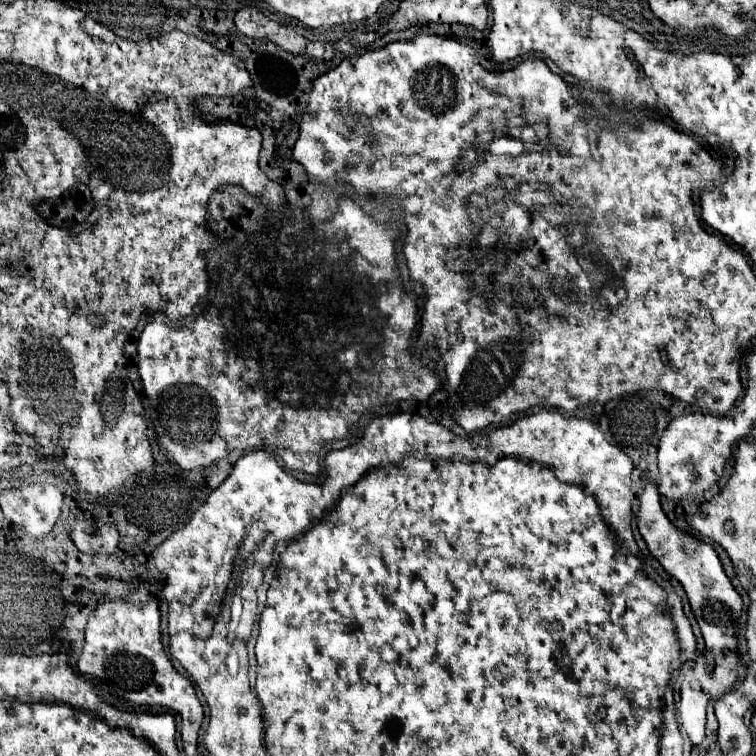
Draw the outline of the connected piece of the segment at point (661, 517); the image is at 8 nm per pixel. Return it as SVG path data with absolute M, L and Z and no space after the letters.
M647 485L645 491L641 493L641 505L639 505L639 513L637 513L637 527L639 533L643 535L651 555L663 565L663 569L673 575L685 589L693 615L697 617L697 623L701 627L703 639L707 649L737 649L737 627L739 627L739 617L743 611L743 599L741 595L735 591L731 579L725 575L723 565L715 553L715 549L705 543L705 541L697 541L695 551L685 549L683 537L685 533L679 531L663 513L661 503L659 503L659 491L655 485Z

